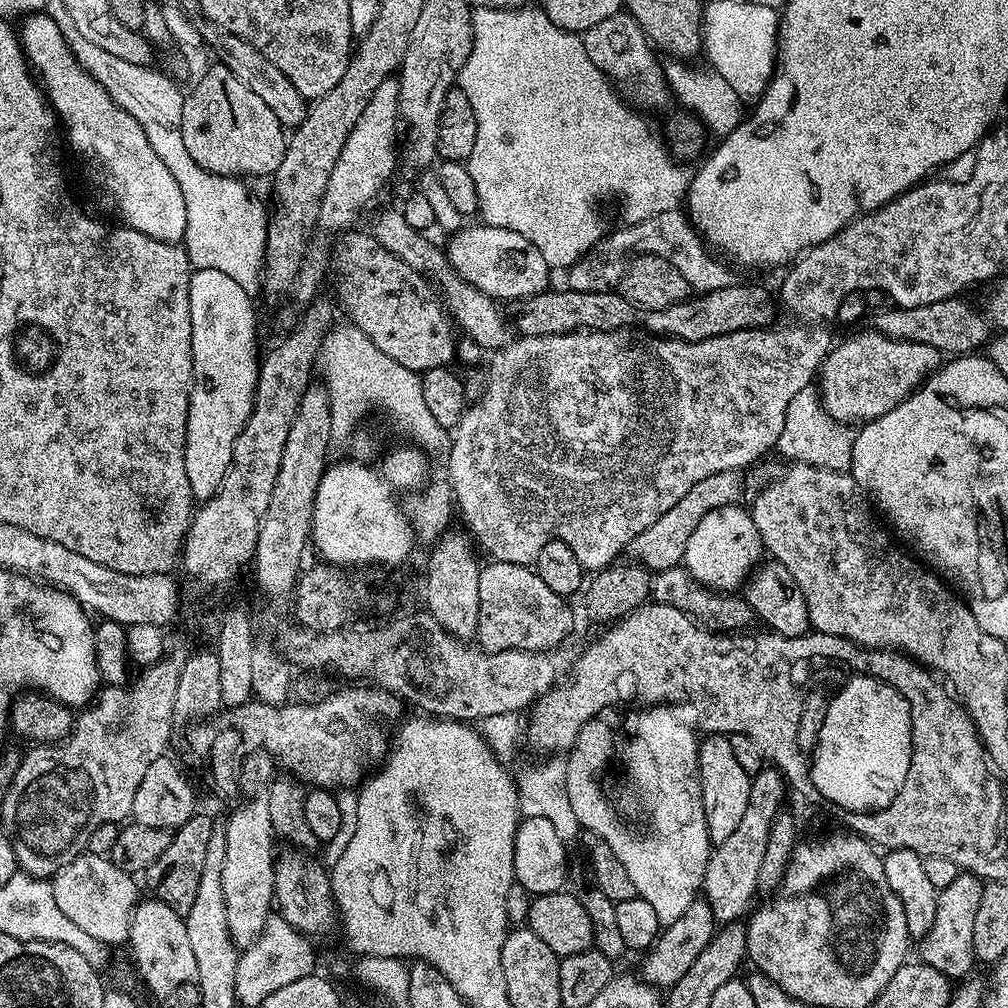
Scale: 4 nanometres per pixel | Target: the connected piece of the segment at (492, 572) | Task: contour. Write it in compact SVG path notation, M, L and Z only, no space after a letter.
M492 560L481 567L478 578L478 630L475 639L479 647L488 652L507 648L545 652L550 647L563 645L564 639L572 632L572 612L568 609L568 604L569 601L554 594L554 590L550 590L550 586L546 586L546 582L542 582L542 578L529 565Z

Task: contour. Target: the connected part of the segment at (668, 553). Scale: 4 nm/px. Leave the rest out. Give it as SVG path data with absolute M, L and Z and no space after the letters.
M734 470L719 471L716 474L710 474L707 478L702 478L677 505L666 510L666 513L662 514L657 522L630 541L626 549L627 557L643 564L652 572L681 565L686 545L702 518L719 512L726 505L739 505L743 501L741 499L744 496L744 480L741 476L743 475L738 470Z

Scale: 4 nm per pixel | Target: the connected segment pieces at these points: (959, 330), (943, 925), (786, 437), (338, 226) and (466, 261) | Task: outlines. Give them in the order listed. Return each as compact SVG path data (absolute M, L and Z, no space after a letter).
M953 298L934 302L930 306L914 306L913 308L888 306L885 312L880 312L873 318L871 327L895 340L922 342L922 346L934 346L934 350L952 358L972 354L989 343L990 320L983 311L980 313L970 301L964 299Z
M961 871L950 882L950 886L939 889L936 893L936 909L934 910L934 926L919 941L919 959L929 964L950 978L964 978L974 965L974 918L978 914L978 902L982 902L985 881L971 872Z
M811 384L798 390L791 398L776 448L784 456L783 459L792 462L834 469L835 472L849 471L853 460L855 435L847 428L847 425L829 415L821 401L819 389Z
M389 78L374 90L366 110L362 110L362 118L354 122L354 130L346 138L346 146L342 146L342 154L338 154L338 162L334 162L334 170L330 173L330 182L326 182L326 194L320 199L319 227L328 232L343 234L353 227L352 224L360 216L360 211L371 202L384 188L384 183L396 172L396 156L398 160L398 136L396 131L401 131L402 117L400 114L400 81Z
M483 222L477 225L477 228L461 228L449 239L452 241L446 244L448 260L463 280L497 302L525 300L527 296L549 287L550 269L538 246L526 242L526 238L522 238L522 234L514 234L514 230L492 228Z

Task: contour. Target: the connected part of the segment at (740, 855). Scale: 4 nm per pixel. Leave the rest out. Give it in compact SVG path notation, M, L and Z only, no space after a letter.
M765 768L755 773L746 811L742 814L737 829L713 849L713 854L707 862L702 890L717 921L734 922L741 919L747 913L746 908L753 896L757 895L762 857L766 852L771 826L781 813L784 792L786 793L786 782L776 769Z

